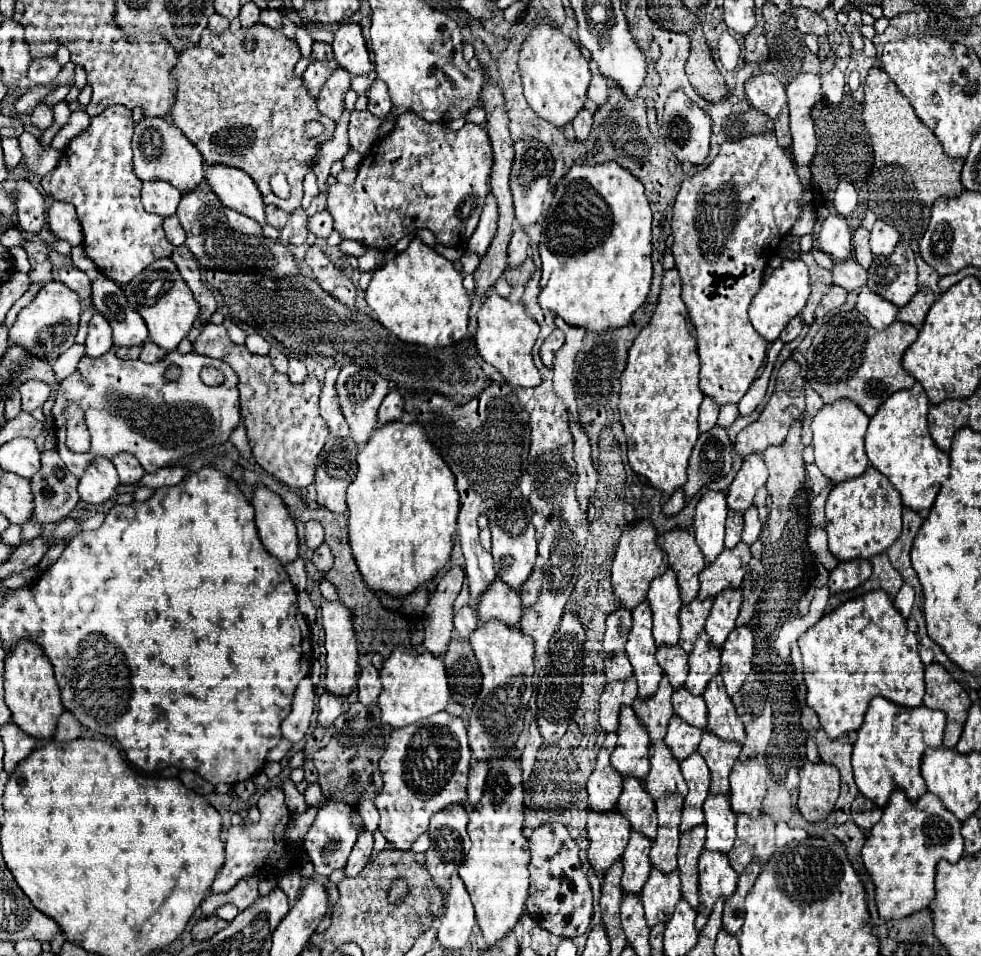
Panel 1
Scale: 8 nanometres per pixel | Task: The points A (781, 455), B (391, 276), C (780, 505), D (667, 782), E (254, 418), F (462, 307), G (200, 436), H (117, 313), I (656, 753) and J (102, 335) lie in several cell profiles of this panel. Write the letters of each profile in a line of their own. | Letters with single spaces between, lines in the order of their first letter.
A C
B F
D I
E
G
H
J

